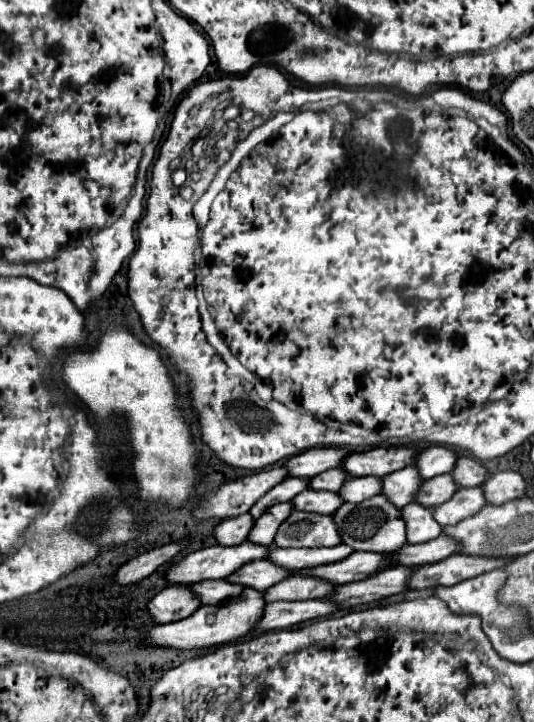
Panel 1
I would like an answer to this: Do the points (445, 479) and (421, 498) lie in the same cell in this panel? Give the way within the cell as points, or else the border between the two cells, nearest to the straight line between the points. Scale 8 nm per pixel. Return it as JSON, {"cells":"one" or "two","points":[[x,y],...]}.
{"cells":"one","points":[[428,501]]}

